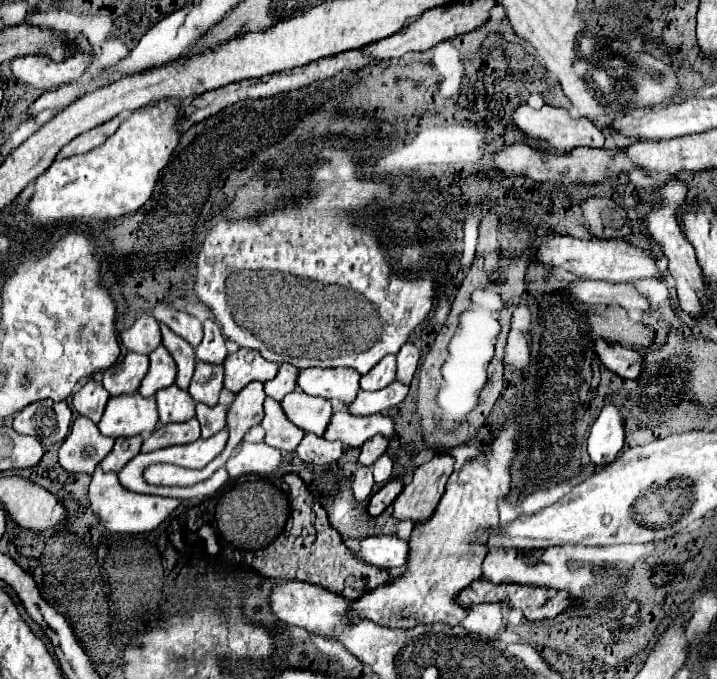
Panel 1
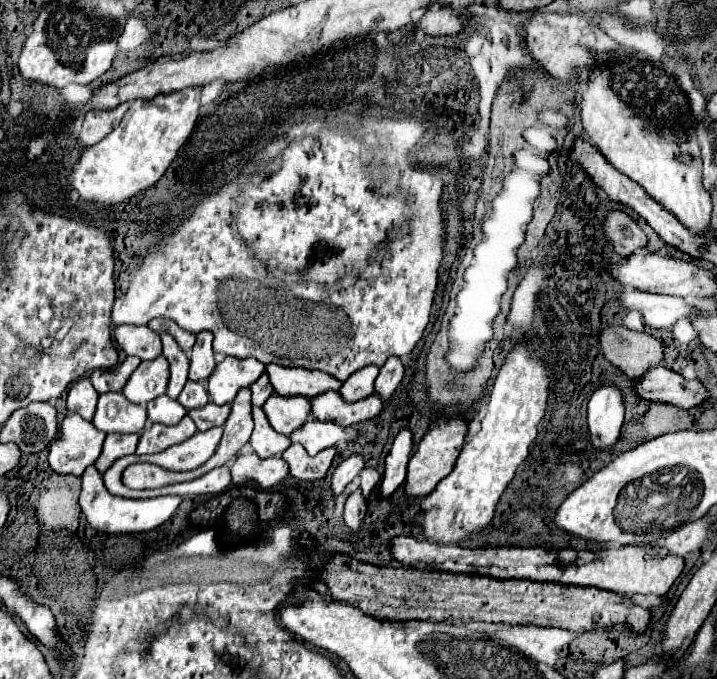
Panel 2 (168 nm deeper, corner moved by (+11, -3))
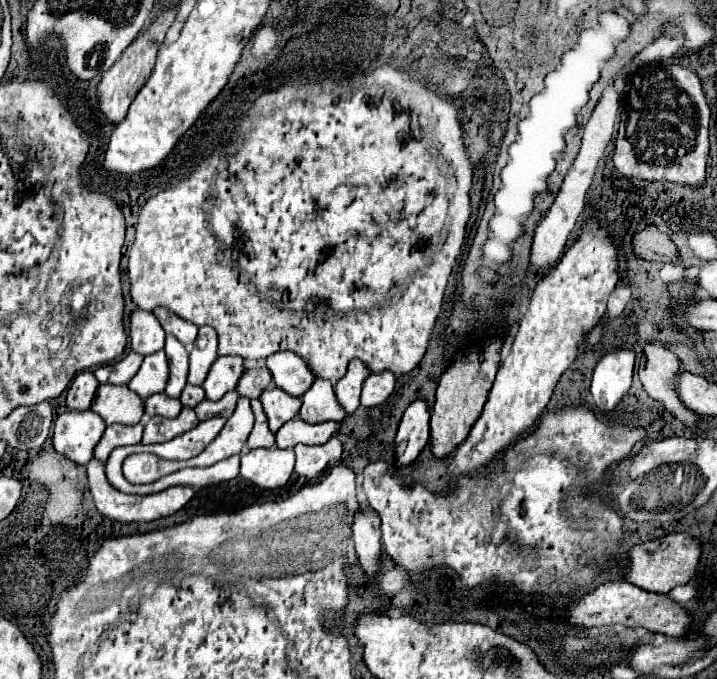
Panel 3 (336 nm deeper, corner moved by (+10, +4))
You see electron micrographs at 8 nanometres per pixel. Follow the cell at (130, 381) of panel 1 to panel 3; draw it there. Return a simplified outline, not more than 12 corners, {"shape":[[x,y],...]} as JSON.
{"shape":[[142,355],[126,357],[94,371],[98,381],[126,385],[142,365]]}

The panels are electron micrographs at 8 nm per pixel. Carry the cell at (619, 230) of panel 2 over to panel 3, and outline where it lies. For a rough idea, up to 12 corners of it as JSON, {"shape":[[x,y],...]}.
{"shape":[[644,225],[632,237],[642,259],[670,263],[678,251],[656,225]]}

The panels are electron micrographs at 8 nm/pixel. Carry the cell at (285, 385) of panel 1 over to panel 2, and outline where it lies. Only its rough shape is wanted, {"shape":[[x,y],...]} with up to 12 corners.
{"shape":[[267,374],[251,384],[253,406],[263,406],[273,394]]}

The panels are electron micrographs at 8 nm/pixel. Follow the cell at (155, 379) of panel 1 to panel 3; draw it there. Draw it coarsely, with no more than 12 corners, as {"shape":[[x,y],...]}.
{"shape":[[164,351],[144,357],[128,389],[148,399],[168,383]]}

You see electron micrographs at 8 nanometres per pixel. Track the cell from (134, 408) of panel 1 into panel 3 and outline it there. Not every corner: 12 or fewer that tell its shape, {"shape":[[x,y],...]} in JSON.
{"shape":[[100,385],[92,411],[110,419],[142,419],[144,401],[126,385]]}

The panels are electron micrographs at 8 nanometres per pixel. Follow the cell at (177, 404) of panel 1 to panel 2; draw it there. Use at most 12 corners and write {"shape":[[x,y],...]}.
{"shape":[[169,396],[147,404],[147,418],[177,424],[187,410]]}

